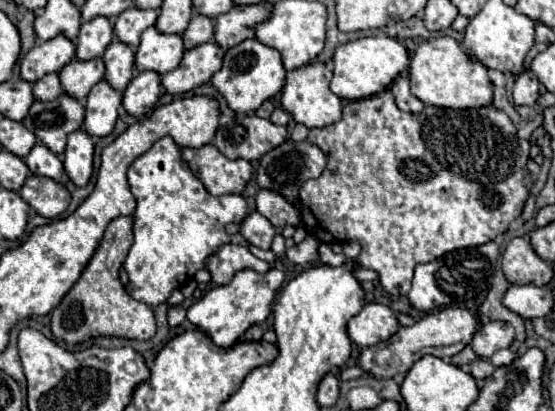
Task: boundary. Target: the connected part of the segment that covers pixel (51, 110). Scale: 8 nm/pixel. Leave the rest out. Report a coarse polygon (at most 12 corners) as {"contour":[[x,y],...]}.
{"contour":[[61,94],[33,102],[23,124],[55,154],[85,108]]}

